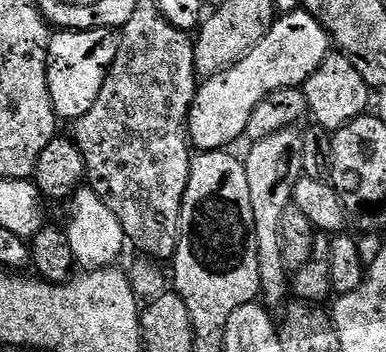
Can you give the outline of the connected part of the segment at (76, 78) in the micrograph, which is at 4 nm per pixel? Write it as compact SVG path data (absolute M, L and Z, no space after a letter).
M67 29L50 36L45 63L47 91L51 93L53 110L62 122L77 121L95 107L111 63L115 63L120 42L120 36L111 29Z

